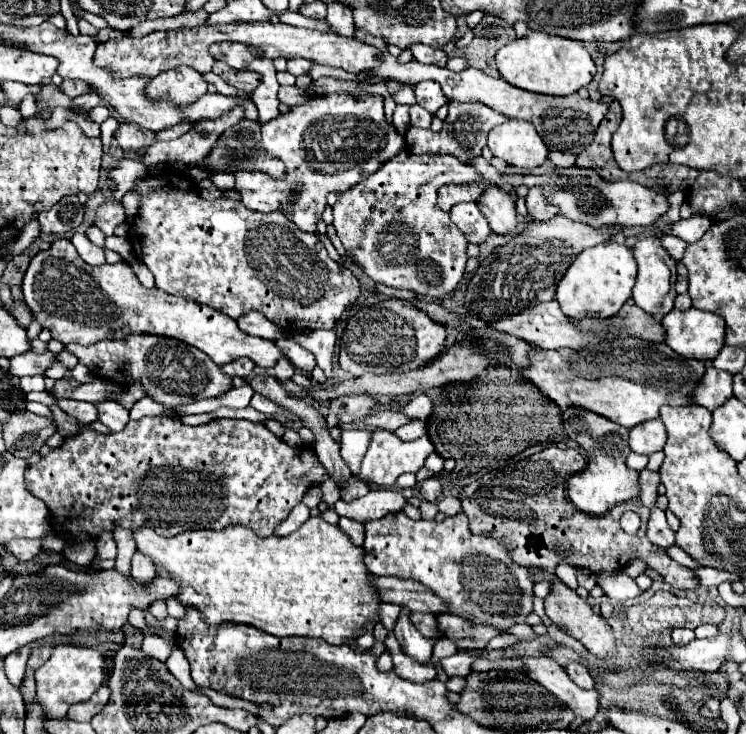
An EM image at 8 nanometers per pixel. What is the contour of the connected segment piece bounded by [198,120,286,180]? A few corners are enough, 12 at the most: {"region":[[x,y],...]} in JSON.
{"region":[[240,120],[200,168],[260,170],[284,178],[284,164],[262,144],[260,124]]}

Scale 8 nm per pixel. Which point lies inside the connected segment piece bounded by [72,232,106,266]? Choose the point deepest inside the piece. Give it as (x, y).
(91, 254)

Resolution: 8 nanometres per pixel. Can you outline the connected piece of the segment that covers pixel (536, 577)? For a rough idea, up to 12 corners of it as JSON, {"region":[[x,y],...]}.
{"region":[[532,568],[550,582],[548,618],[596,658],[616,654],[612,628],[556,574]]}

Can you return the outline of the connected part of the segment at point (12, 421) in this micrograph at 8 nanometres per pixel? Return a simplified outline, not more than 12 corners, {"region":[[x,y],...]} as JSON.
{"region":[[14,412],[2,422],[6,450],[30,458],[56,432],[52,420]]}

